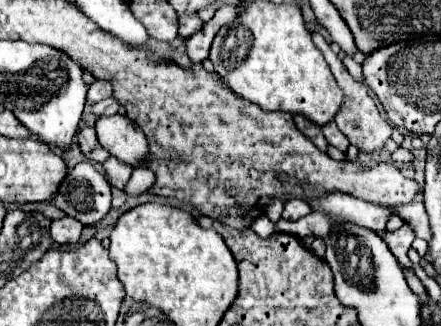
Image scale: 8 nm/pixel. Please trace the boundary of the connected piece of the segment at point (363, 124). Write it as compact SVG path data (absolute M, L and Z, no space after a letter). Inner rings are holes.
M312 32L312 40L314 40L314 44L320 48L320 52L324 54L328 66L332 68L332 74L334 74L336 82L338 82L340 88L344 90L344 104L342 104L340 112L336 114L334 122L336 122L338 128L348 136L350 144L354 144L358 150L362 150L362 152L374 152L374 150L384 148L384 144L386 144L386 140L390 140L390 134L392 134L394 128L380 116L378 106L376 106L376 100L370 96L370 88L368 88L364 82L358 82L356 78L352 78L352 74L346 70L346 66L344 66L342 60L338 58L338 54L332 52L330 44L328 44L318 32Z

